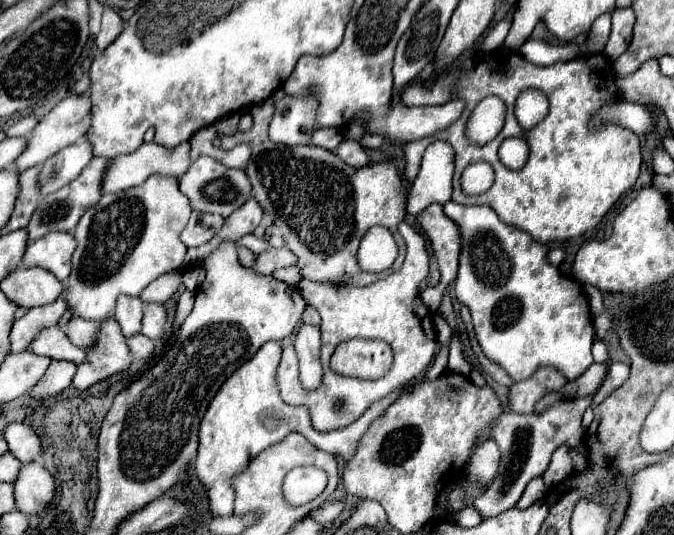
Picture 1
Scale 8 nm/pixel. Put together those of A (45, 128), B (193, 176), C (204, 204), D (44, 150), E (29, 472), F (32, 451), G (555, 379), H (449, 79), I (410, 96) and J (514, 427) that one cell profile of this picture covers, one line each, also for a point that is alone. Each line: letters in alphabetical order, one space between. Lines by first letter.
A D
B C
E
F
G
H I
J

